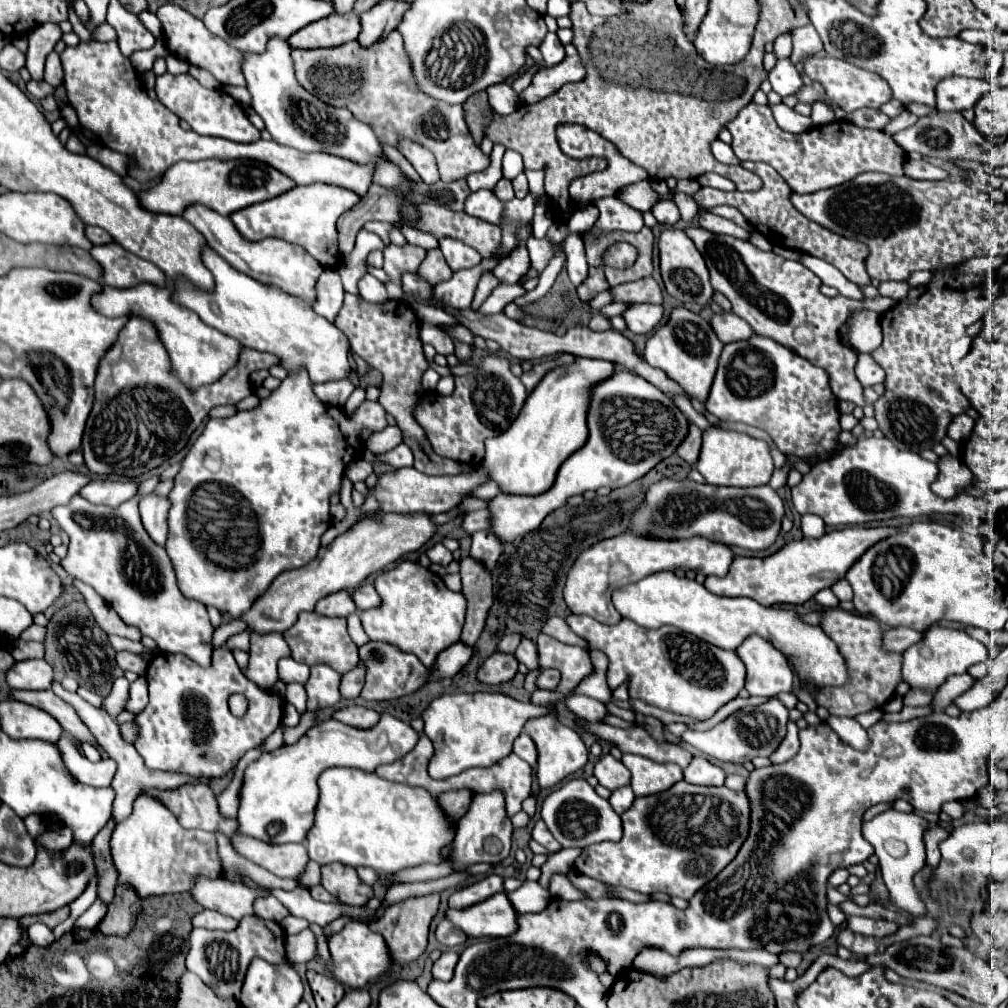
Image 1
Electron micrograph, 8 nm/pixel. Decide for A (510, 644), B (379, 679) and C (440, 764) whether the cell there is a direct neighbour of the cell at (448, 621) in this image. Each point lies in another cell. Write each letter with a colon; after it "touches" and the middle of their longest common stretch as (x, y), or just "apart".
A: apart
B: touches (402, 650)
C: apart

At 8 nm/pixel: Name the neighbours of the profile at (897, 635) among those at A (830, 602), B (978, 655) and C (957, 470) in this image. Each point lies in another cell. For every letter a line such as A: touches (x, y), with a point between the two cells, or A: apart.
A: apart
B: touches (914, 643)
C: apart

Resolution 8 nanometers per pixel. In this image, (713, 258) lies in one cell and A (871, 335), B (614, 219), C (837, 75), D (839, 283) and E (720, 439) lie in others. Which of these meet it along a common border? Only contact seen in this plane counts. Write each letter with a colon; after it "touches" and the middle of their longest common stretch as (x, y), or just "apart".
A: touches (860, 309)
B: apart
C: apart
D: touches (812, 271)
E: apart

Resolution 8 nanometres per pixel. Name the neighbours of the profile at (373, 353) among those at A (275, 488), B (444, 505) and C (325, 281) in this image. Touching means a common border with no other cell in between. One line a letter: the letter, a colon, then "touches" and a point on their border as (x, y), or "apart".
A: touches (382, 406)
B: touches (441, 475)
C: touches (341, 306)

